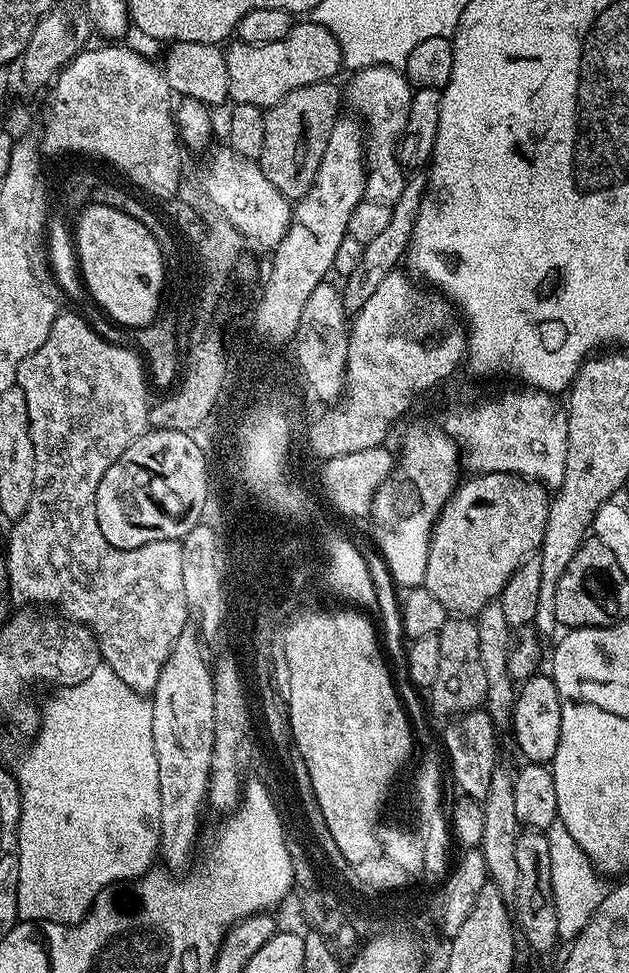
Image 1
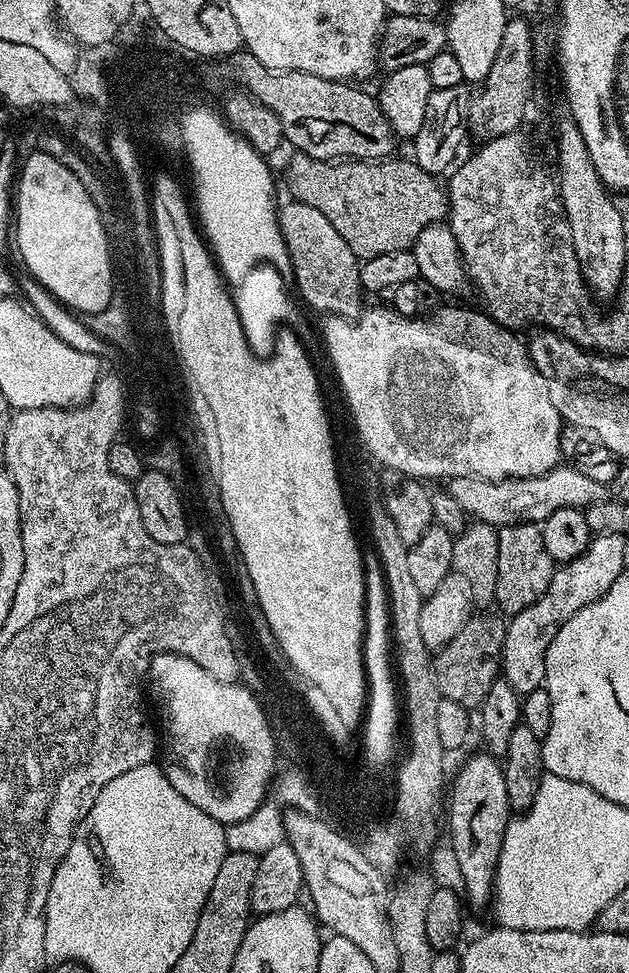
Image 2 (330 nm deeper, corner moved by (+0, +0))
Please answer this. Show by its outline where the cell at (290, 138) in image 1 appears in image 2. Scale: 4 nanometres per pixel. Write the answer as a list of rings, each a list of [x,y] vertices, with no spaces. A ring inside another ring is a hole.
[[[303,154],[293,157],[288,164],[292,196],[324,214],[360,262],[388,251],[411,249],[424,227],[448,215],[445,185],[411,158],[325,162]]]

